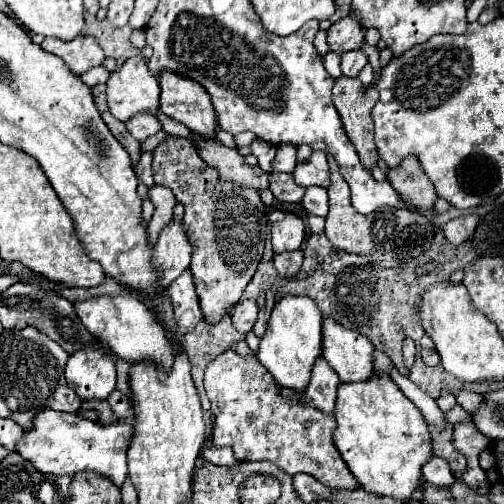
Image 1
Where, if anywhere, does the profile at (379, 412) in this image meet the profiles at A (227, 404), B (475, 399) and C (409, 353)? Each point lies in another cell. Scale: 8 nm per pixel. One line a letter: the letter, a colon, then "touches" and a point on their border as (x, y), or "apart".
A: touches (340, 453)
B: apart
C: apart

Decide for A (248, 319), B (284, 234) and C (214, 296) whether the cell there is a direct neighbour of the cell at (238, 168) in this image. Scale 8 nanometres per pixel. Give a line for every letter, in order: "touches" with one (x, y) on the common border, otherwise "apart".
A: apart
B: apart
C: touches (218, 177)

